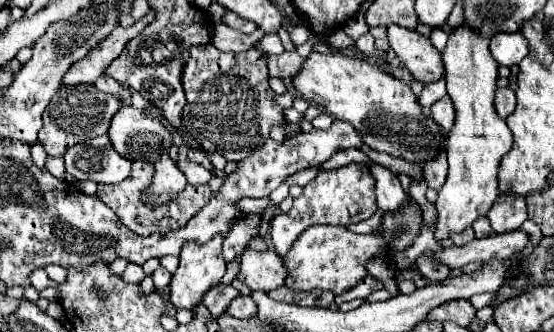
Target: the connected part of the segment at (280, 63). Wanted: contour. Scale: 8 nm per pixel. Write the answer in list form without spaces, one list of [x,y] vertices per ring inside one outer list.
[[[297,51],[293,53],[281,53],[281,55],[269,55],[269,77],[281,77],[289,79],[299,73],[307,57],[301,57]]]

